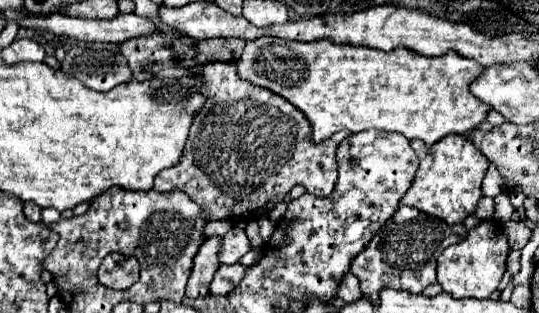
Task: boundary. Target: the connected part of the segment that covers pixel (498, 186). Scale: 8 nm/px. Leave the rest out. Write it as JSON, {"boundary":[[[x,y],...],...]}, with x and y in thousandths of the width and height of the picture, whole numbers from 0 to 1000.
{"boundary":[[[909,524],[905,530],[905,550],[902,550],[902,562],[898,562],[898,581],[894,581],[894,613],[898,613],[898,626],[924,626],[928,613],[935,613],[935,575],[928,569],[928,556],[924,556],[924,543]]]}

